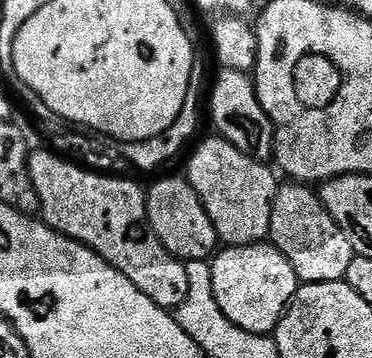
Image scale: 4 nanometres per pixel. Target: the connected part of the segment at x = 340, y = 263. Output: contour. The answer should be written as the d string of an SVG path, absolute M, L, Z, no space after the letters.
M301 182L285 183L278 187L273 198L268 239L291 262L301 284L344 281L347 266L351 266L355 255L347 234L331 218L320 195L309 189L312 187Z

